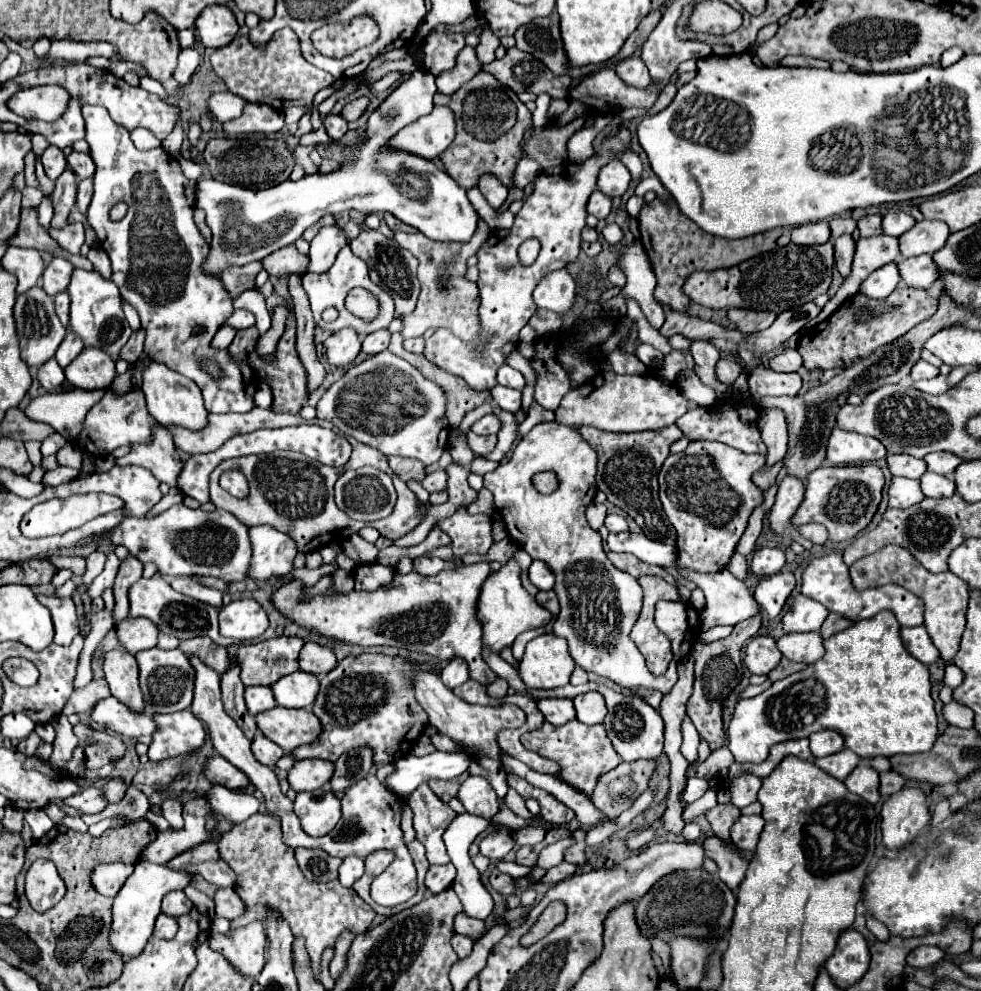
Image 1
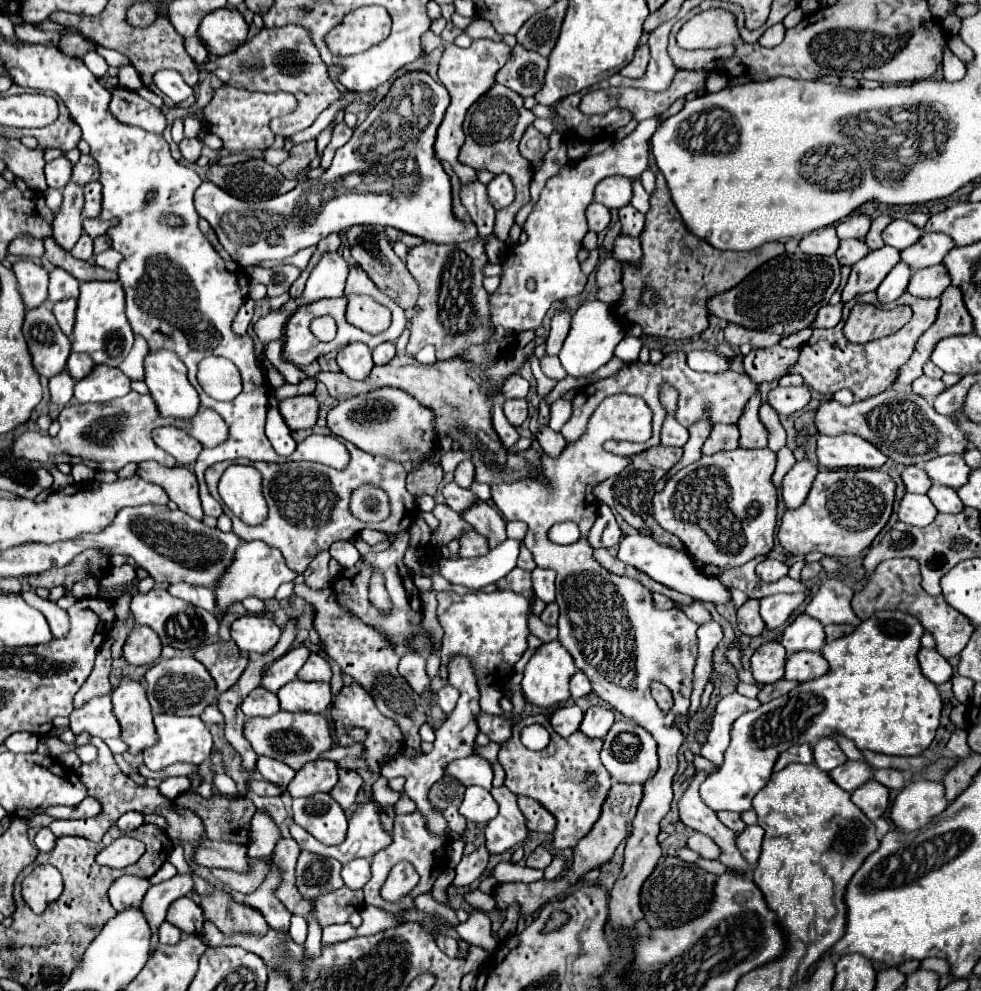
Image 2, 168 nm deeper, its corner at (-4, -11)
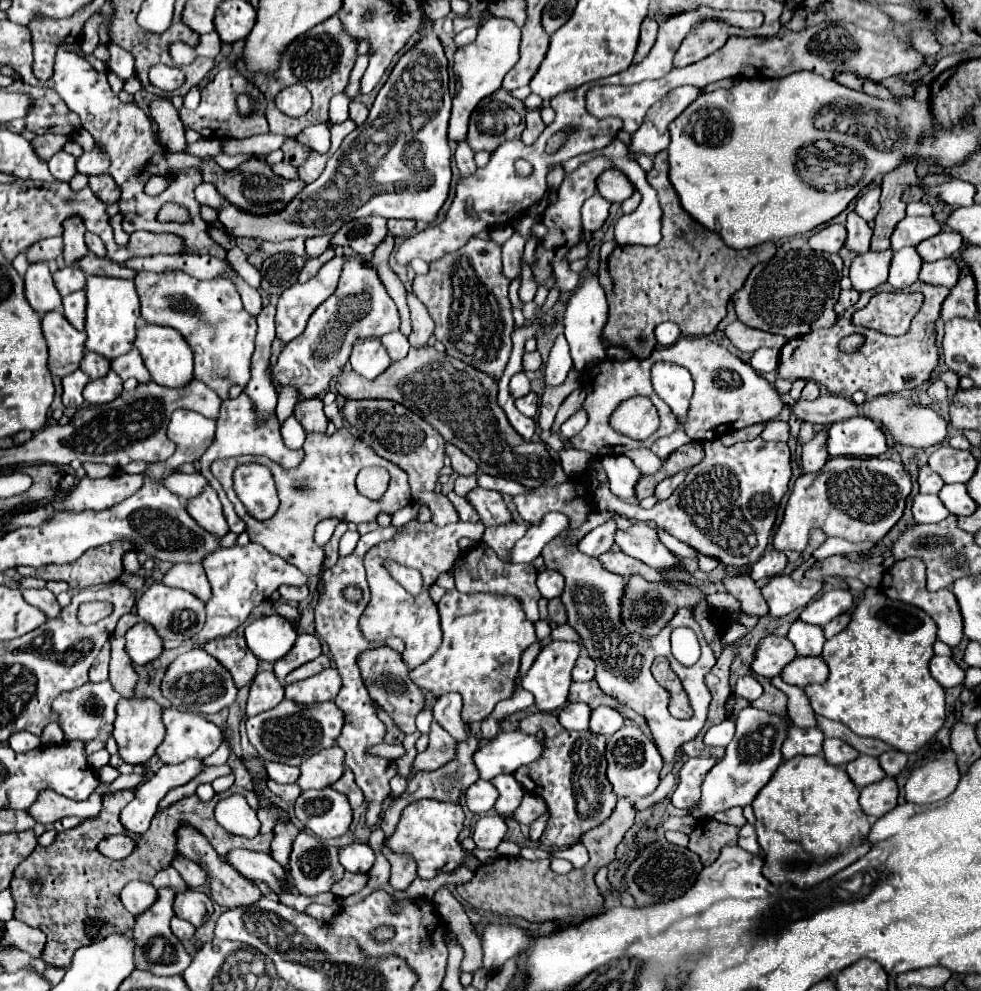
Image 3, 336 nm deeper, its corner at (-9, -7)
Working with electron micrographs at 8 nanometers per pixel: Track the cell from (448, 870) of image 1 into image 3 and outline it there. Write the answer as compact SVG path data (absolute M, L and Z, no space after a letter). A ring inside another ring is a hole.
M500 814L484 816L476 822L472 838L480 850L496 850L496 846L504 838L506 830L508 830L508 826Z

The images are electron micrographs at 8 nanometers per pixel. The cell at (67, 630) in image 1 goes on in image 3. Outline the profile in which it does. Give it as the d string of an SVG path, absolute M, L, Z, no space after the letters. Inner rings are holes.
M28 588L28 590L22 590L22 596L28 604L40 608L48 618L54 618L58 616L60 612L60 606L56 602L56 596L48 590L48 588L42 588L42 590L36 590L36 588Z

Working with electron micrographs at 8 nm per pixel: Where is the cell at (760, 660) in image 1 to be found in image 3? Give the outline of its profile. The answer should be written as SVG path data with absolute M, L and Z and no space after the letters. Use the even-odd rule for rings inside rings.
M766 636L758 642L752 670L758 676L774 678L782 672L784 666L788 666L796 658L796 650L792 642L784 636Z

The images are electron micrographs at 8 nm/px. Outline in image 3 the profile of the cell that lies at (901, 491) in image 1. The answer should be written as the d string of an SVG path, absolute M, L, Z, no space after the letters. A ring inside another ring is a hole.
M918 494L912 504L912 514L918 524L932 524L942 522L950 512L934 494Z

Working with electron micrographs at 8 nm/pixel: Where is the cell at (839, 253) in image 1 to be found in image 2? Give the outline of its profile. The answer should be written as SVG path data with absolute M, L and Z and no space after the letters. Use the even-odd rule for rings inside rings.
M841 240L841 246L837 250L837 260L841 266L853 266L857 260L861 260L869 252L867 244L861 240Z

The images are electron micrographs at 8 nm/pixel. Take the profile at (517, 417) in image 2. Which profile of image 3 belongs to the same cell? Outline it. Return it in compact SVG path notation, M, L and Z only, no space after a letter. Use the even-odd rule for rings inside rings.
M530 392L530 394L522 396L522 398L518 398L514 404L524 416L532 416L534 418L538 414L538 396L536 396L536 392Z

